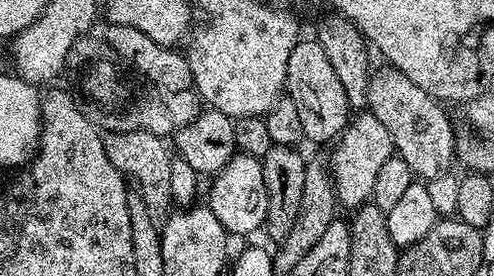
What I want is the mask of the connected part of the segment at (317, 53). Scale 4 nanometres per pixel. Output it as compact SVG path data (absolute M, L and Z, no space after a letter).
M299 38L298 44L292 49L292 57L288 57L286 87L289 99L296 105L296 113L300 113L300 122L304 125L307 140L329 144L346 130L346 125L352 118L348 93L344 93L344 85L340 85L340 77L336 77L317 38Z

